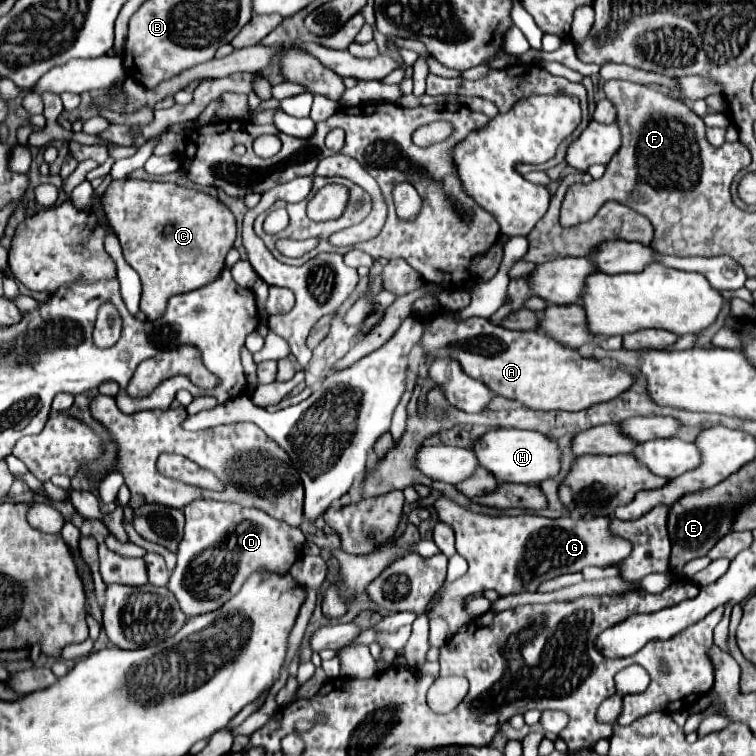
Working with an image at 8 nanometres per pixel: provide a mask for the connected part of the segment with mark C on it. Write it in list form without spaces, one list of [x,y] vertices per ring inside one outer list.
[[[135,177],[115,179],[109,183],[107,191],[101,197],[105,215],[115,229],[123,257],[125,261],[139,273],[143,283],[143,295],[141,295],[141,311],[147,315],[147,319],[157,319],[165,311],[167,299],[177,293],[187,293],[193,289],[199,289],[213,279],[219,277],[223,269],[225,255],[235,243],[237,237],[237,223],[235,215],[229,211],[225,203],[221,203],[217,197],[187,189],[177,183],[159,183],[159,181],[143,181]]]

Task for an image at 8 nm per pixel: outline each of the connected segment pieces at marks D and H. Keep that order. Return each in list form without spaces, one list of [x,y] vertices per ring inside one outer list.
[[[197,499],[191,501],[183,513],[187,519],[185,537],[177,547],[177,567],[173,569],[167,587],[173,591],[187,617],[221,609],[255,571],[269,571],[277,575],[289,573],[305,545],[301,529],[273,519],[261,509]]]
[[[495,429],[485,433],[473,447],[471,447],[481,463],[481,467],[489,469],[497,479],[505,483],[527,483],[539,485],[545,479],[553,479],[561,471],[561,449],[559,445],[541,435],[539,431],[525,431],[525,429]]]

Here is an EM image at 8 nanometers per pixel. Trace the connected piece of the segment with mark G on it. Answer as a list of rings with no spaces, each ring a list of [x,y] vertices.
[[[439,495],[433,507],[439,519],[453,527],[457,537],[457,553],[463,555],[469,563],[469,571],[445,589],[441,601],[429,613],[429,617],[441,615],[449,625],[461,621],[459,615],[463,613],[463,601],[471,595],[481,595],[487,589],[493,589],[499,595],[521,591],[533,593],[543,581],[557,575],[583,571],[591,565],[605,569],[631,555],[631,543],[613,535],[611,517],[593,517],[579,521],[571,517],[547,519],[539,515],[491,517],[469,511],[445,495]]]

